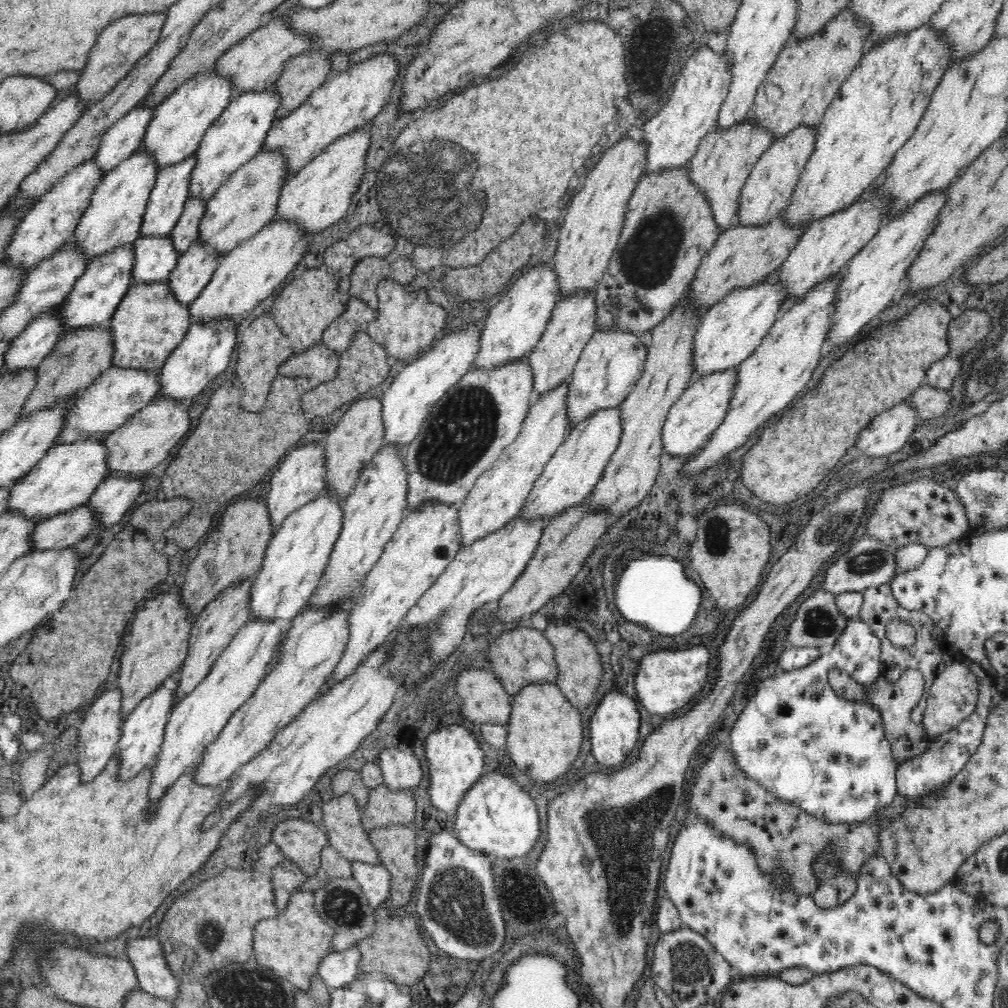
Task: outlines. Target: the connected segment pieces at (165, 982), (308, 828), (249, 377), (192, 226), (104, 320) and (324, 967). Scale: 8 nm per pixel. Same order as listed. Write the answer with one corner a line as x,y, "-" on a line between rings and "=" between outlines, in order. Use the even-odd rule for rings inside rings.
139,936
127,940
124,955
136,972
139,989
156,998
176,1000
181,982
172,975
156,937
=
290,817
285,821
280,821
279,819
271,823
271,825
271,840
278,846
286,858
296,862
306,876
315,875
318,865
320,865
321,850
329,844
325,829
300,817
=
259,316
248,327
242,330
240,344
238,344
238,360
236,364
236,379
244,389
244,396
240,405
248,412
259,412
264,406
273,378
278,374
279,367
288,358
294,355
294,348
290,338
280,329
278,323
270,316
=
188,200
181,210
178,222
168,236
178,253
187,251
199,238
199,222
205,211
207,200
=
131,243
118,246
115,250
110,250
108,254
89,260
84,274
76,279
72,291
65,296
65,301
59,306
59,318
65,328
63,334
70,330
84,329
86,326
109,324
121,298
124,298
128,288
133,285
131,268
135,258
133,258
132,246
=
356,946
343,951
330,951
318,964
318,976
330,990
348,986
362,973
359,969
360,958

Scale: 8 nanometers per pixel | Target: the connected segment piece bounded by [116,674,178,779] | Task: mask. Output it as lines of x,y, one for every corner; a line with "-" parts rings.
177,674
164,678
161,685
152,694
143,698
136,708
123,719
123,724
120,726
122,736
116,748
116,753
120,754
120,779
133,777
146,767
152,766
164,742
164,728
169,721
169,715
175,708
176,688
178,688

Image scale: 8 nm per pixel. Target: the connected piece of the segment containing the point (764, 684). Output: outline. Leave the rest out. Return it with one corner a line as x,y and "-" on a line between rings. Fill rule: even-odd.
852,620
848,622
844,628
844,632
835,640
831,652
827,655
820,655
815,661
799,669
776,672
772,678
762,680
758,684
756,694
748,700
744,710
734,722
730,730
730,748
732,748
732,757
735,758
737,768
743,772
745,776
751,778
752,781
758,782
764,787
768,793
772,793
774,797
780,800
797,806
805,810
808,814
830,823
840,823
844,825
860,825
860,822
867,822
870,818
875,818
876,814
883,810
889,804
892,804
897,795
897,782
895,779
895,772
897,769
896,759
892,755
892,745
888,739
884,737
883,724
881,724
881,715
871,704
856,700
847,700
838,697
834,693
834,689
828,683
828,672
838,668
838,670
846,670
850,677
856,680
860,685
868,686
874,682
878,675
881,674
881,642
878,637
873,633
872,627
862,620

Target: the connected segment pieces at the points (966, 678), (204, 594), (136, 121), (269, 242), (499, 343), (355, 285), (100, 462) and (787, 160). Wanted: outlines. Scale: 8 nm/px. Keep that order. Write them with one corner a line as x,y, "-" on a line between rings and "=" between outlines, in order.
954,660
948,666
945,666
944,670
941,670
941,673
934,679
929,690
921,722
927,737
935,738
939,734
948,732
965,718
968,718
976,708
978,694
980,693
979,687
979,678
966,663
=
242,498
230,504
224,510
222,518
217,518
204,546
198,550
198,556
188,564
184,576
182,601
188,606
188,613
194,616
200,614
221,590
259,572
273,536
270,516
269,507
264,500
=
137,106
122,116
116,124
113,124
102,136
100,148
93,156
95,166
101,172
108,173
116,168
120,162
127,160
142,147
142,139
146,132
149,120
152,118
155,108
=
272,220
258,234
221,256
208,286
188,304
190,322
204,325
226,318
240,320
279,289
282,280
294,270
308,247
308,234
300,230
293,222
=
552,264
528,268
524,276
502,291
501,299
489,310
480,336
480,352
469,370
489,369
514,359
526,358
544,334
560,292
559,274
556,274
=
363,258
355,264
349,274
349,294
358,297
372,309
376,310
379,300
377,288
384,279
384,270
390,270
390,264
384,258
=
95,438
52,446
42,460
10,489
6,512
12,514
14,511
26,519
44,521
84,506
94,490
108,477
105,466
106,455
105,443
=
798,125
789,133
784,134
760,155
752,173
740,192
737,202
740,225
763,225
777,217
792,196
792,192
799,184
801,175
808,158
814,153
816,146
816,128
808,125

